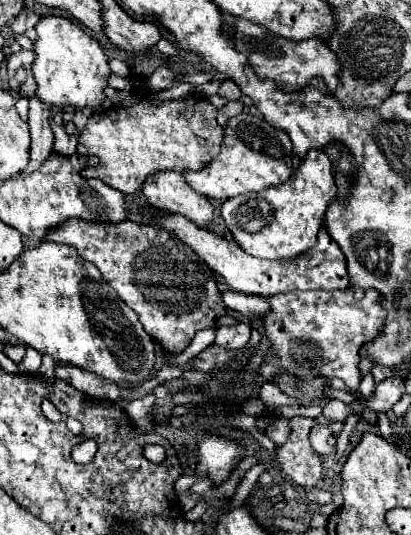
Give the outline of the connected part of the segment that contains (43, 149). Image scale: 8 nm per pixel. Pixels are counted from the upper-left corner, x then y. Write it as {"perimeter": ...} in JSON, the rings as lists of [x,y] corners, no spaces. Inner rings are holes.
{"perimeter":[[[30,99],[30,113],[28,113],[28,125],[30,125],[30,137],[32,137],[32,147],[30,147],[30,163],[24,169],[24,173],[32,173],[40,163],[50,155],[54,135],[50,127],[50,113],[52,107],[48,103],[40,103],[38,99]]]}

